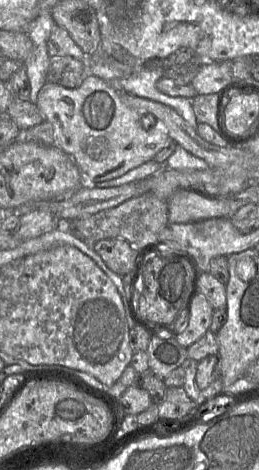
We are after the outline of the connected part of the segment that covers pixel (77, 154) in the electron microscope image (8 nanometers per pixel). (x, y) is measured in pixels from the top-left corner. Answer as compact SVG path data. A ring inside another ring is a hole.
M88 74L84 79L82 85L75 89L70 89L63 87L55 83L46 83L39 91L37 96L37 101L35 103L36 107L42 114L44 120L49 121L54 129L54 144L53 146L58 147L67 153L74 161L81 171L81 186L82 185L95 185L99 182L111 180L117 177L120 177L127 173L128 171L153 160L154 156L163 148L167 147L170 144L171 138L168 134L167 128L164 123L156 118L153 114L147 111L136 111L135 109L126 105L119 94L117 85L113 85L108 81L105 81L93 74Z

